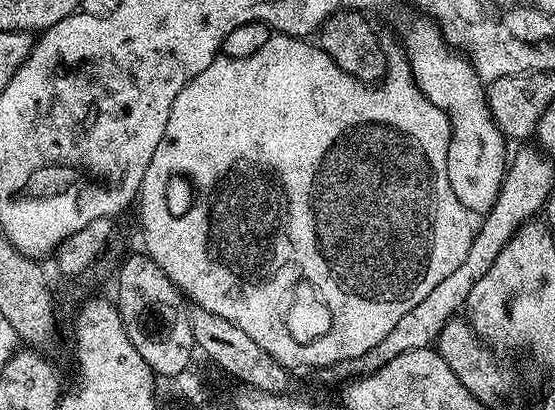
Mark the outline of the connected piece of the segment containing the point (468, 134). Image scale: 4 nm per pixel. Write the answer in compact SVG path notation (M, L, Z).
M487 101L473 103L471 113L463 115L461 121L451 124L451 142L447 156L447 174L449 187L453 187L453 195L461 199L472 215L485 215L495 205L499 197L499 185L503 182L505 166L509 157L503 132L495 125Z

